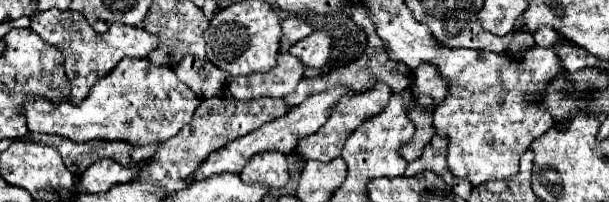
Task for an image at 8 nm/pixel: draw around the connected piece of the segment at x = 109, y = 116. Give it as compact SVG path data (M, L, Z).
M124 58L108 76L96 82L80 106L74 106L68 100L54 104L36 98L24 104L24 114L30 132L56 134L76 142L122 140L132 146L142 146L160 144L176 136L192 122L198 106L200 98L176 78L170 66L158 66L148 58Z

